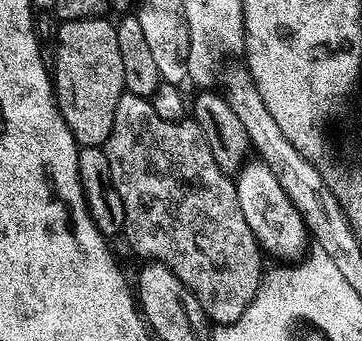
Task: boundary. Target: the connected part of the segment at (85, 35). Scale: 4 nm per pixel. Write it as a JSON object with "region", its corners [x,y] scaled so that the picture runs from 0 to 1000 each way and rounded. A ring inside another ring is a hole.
{"region":[[[265,50],[257,56],[215,56],[213,62],[174,62],[166,65],[160,76],[163,82],[152,91],[152,196],[146,185],[152,305],[163,311],[169,343],[180,343],[180,355],[202,390],[207,416],[215,419],[221,431],[282,431],[312,378],[312,331],[323,331],[323,296],[334,296],[334,284],[345,273],[340,252],[340,240],[345,238],[345,202],[334,194],[334,144],[323,135],[323,85],[318,82],[318,67],[309,65],[309,59],[296,59],[296,50]]]}

